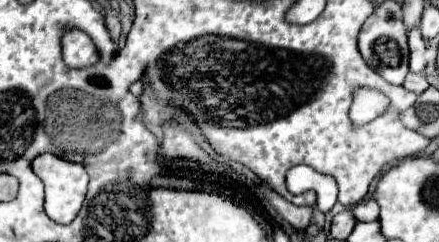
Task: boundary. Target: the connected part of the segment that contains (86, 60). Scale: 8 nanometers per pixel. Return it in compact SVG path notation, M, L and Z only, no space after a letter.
M71 29L63 35L63 59L69 67L87 67L97 63L99 53L91 39L77 29Z

